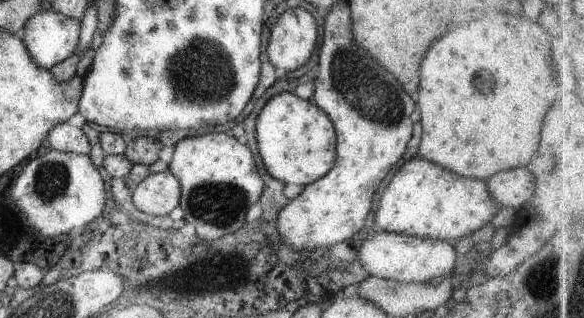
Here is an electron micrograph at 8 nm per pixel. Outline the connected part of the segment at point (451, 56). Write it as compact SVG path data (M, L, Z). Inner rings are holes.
M495 16L495 18L485 18L485 20L477 20L477 22L469 22L465 26L459 26L457 30L449 32L447 36L439 38L425 54L425 60L420 67L419 90L417 90L417 106L421 112L420 126L422 129L422 140L419 146L419 155L422 159L429 160L441 168L449 170L458 176L471 178L475 180L486 181L493 174L503 172L505 170L513 170L513 168L525 168L527 164L535 156L537 148L539 148L539 132L541 132L541 124L543 118L555 98L555 76L553 76L553 48L548 29L541 23L527 20L527 18L517 18L517 16Z

